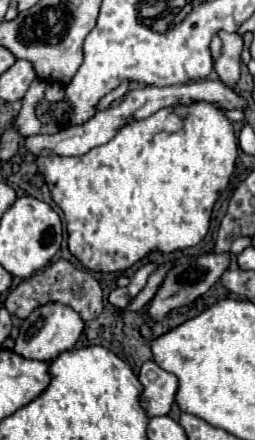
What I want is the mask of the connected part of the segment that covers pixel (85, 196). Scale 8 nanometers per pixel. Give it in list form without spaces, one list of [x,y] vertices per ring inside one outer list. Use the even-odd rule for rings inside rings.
[[[194,101],[192,105],[166,107],[166,109],[156,111],[154,115],[150,115],[146,119],[138,119],[138,121],[132,121],[128,125],[122,125],[108,143],[104,143],[100,147],[94,147],[86,155],[80,155],[80,157],[46,155],[46,157],[38,157],[36,163],[38,163],[38,171],[42,173],[48,189],[50,189],[50,195],[52,195],[54,203],[64,211],[64,217],[68,221],[68,249],[70,249],[70,253],[74,257],[78,257],[80,263],[86,269],[90,269],[90,271],[112,273],[112,271],[126,271],[128,267],[138,263],[142,257],[146,257],[150,251],[170,253],[170,251],[194,247],[196,243],[200,243],[204,239],[204,235],[208,233],[212,207],[214,207],[216,199],[220,197],[220,193],[230,183],[230,177],[232,177],[234,165],[236,165],[236,157],[238,157],[238,139],[234,135],[230,119],[226,119],[226,115],[222,115],[218,111],[218,107],[214,107],[212,103],[208,103],[208,101]]]

